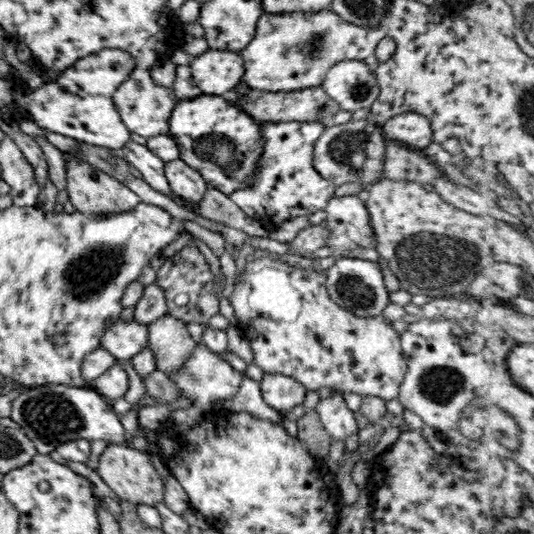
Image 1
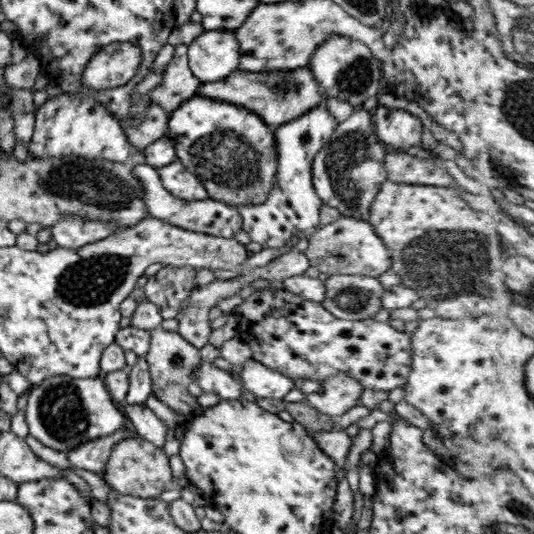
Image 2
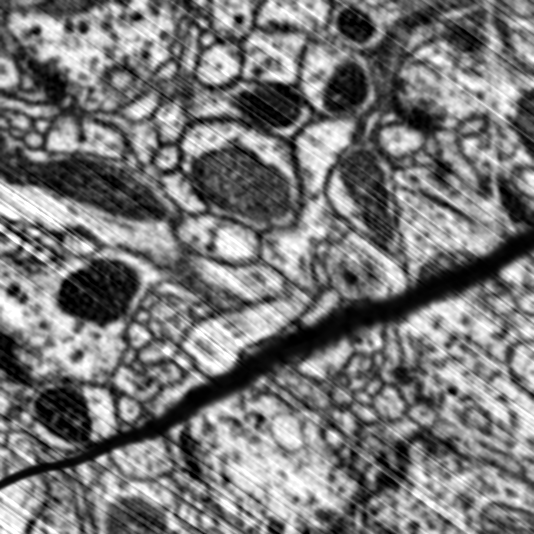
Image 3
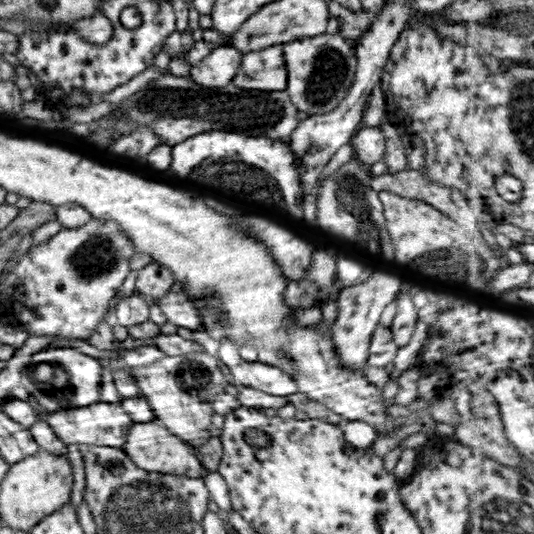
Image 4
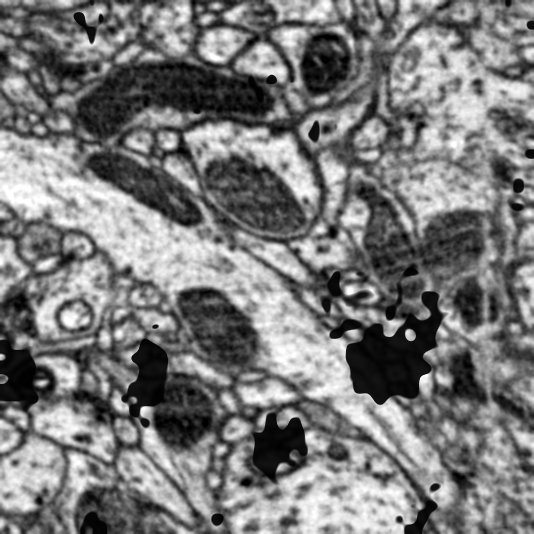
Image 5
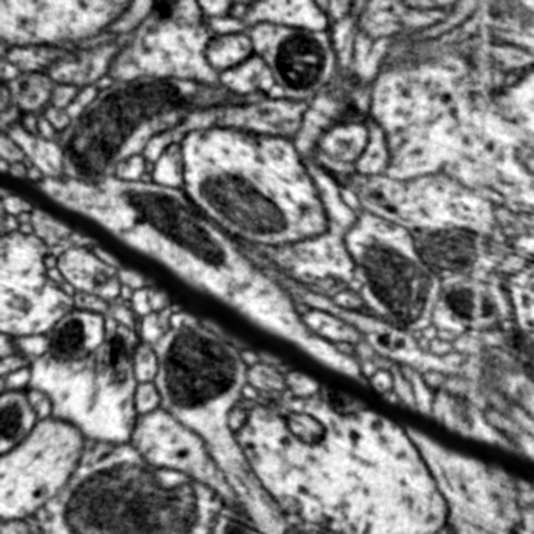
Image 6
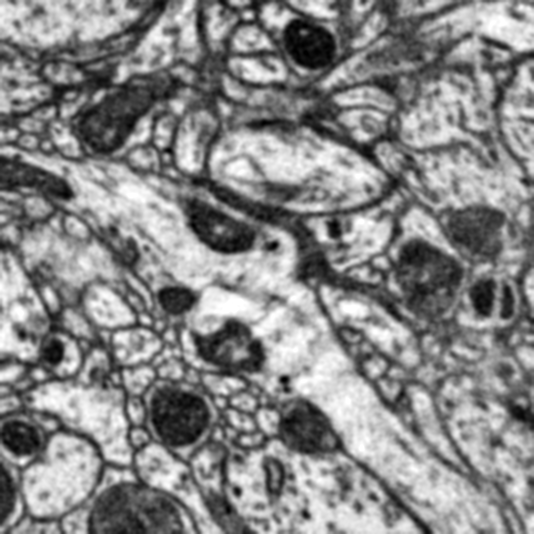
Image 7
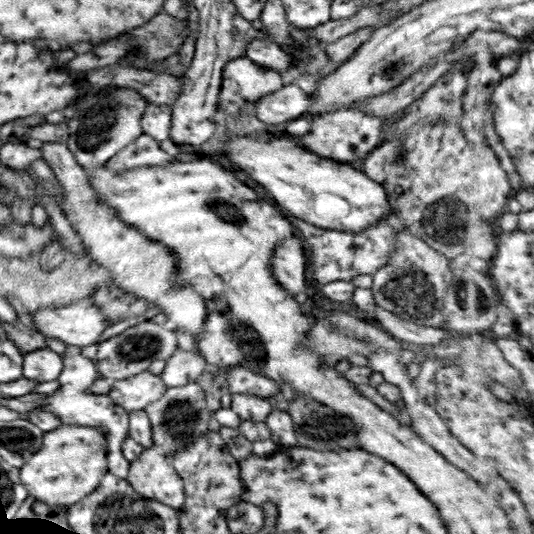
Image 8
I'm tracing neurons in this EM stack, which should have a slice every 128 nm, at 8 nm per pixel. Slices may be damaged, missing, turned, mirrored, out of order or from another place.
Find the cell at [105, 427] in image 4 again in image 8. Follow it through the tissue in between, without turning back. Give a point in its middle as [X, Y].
[73, 405]

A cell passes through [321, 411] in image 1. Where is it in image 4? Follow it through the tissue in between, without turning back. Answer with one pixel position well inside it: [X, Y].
[359, 311]

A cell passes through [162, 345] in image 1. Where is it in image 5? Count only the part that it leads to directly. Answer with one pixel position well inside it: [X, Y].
[176, 417]

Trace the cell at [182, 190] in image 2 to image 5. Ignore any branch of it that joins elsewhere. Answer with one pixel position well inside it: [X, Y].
[180, 168]

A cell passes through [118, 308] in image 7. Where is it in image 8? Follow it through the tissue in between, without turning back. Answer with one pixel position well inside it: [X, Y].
[78, 325]

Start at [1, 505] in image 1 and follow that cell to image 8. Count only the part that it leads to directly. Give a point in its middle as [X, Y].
[74, 458]

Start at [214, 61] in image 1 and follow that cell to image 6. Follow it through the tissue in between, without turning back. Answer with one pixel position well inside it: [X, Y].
[230, 50]

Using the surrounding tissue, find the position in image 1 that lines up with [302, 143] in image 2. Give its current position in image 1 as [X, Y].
[304, 141]

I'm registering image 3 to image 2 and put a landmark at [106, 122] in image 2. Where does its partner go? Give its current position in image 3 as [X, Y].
[112, 131]

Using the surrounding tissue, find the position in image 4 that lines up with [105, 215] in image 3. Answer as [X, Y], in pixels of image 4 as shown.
[106, 177]

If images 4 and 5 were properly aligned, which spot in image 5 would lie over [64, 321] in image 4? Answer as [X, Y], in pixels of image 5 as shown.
[61, 339]

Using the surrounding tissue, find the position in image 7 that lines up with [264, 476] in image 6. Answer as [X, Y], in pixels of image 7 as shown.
[233, 507]

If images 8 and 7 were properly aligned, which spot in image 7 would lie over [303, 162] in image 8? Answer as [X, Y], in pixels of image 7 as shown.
[315, 154]

